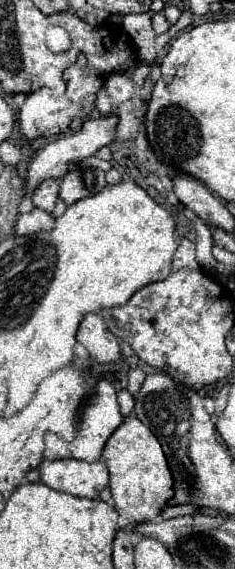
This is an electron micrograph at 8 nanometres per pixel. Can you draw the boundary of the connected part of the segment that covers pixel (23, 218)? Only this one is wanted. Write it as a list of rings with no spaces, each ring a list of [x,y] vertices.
[[[32,209],[30,213],[22,213],[16,221],[16,233],[28,235],[28,233],[40,233],[40,231],[52,231],[54,217],[48,211]]]

